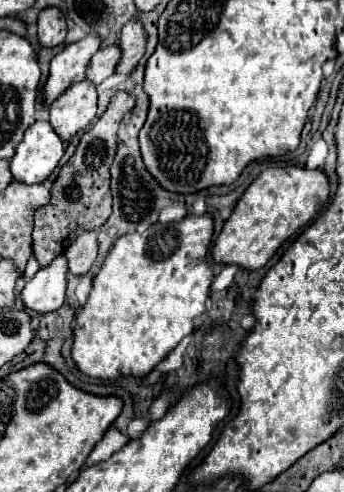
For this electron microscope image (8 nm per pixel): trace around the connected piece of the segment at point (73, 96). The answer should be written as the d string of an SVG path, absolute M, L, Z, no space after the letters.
M81 81L69 87L49 107L49 123L55 133L69 143L81 129L85 129L97 111L97 91L91 81Z

